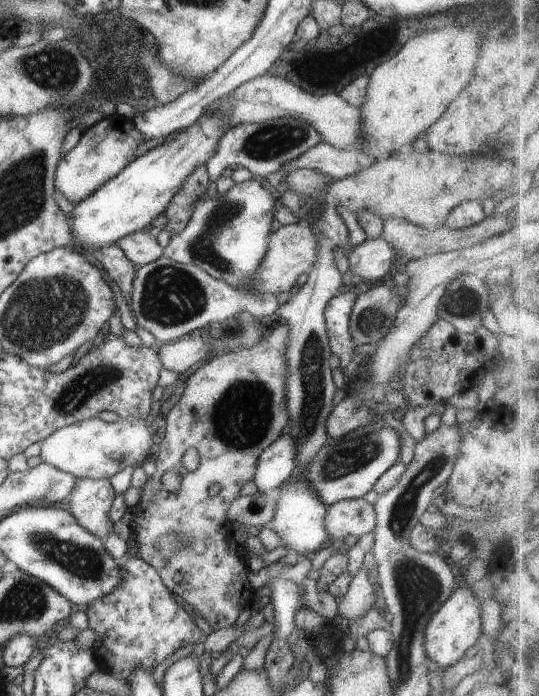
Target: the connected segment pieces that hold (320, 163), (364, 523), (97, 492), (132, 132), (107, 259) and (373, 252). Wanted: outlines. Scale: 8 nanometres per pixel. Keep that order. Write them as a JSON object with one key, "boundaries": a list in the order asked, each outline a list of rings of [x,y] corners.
{"boundaries":[[[[322,141],[298,158],[284,163],[279,169],[282,175],[296,170],[312,170],[326,173],[332,179],[341,179],[360,169],[375,164],[375,158],[358,149],[339,149]]],[[[364,497],[336,501],[328,507],[323,525],[331,541],[338,539],[342,542],[346,536],[360,538],[375,529],[375,510]]],[[[78,479],[68,499],[69,511],[80,526],[103,541],[112,534],[109,512],[115,492],[108,479]]],[[[112,114],[102,118],[92,125],[92,128],[85,128],[82,137],[76,146],[60,159],[55,172],[55,189],[63,194],[64,199],[75,205],[82,202],[86,197],[96,192],[105,182],[116,176],[132,159],[132,153],[136,147],[145,142],[143,136],[136,130],[133,119],[119,114]]],[[[114,243],[93,250],[94,258],[120,287],[124,298],[131,297],[133,278],[137,267],[126,258],[124,251]]],[[[366,239],[348,254],[348,281],[365,281],[378,284],[387,276],[390,265],[398,260],[395,250],[379,239]]]]}

